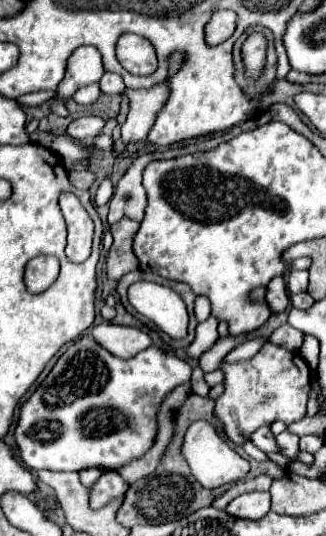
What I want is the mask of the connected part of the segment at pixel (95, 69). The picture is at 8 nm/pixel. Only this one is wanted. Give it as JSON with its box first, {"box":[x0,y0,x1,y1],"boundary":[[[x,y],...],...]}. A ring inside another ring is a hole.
{"box":[51,45,104,117],"boundary":[[[82,45],[78,47],[70,59],[68,59],[68,67],[66,67],[66,75],[60,81],[58,89],[56,89],[56,103],[52,103],[51,110],[60,117],[68,116],[66,105],[62,103],[64,99],[70,99],[76,89],[90,83],[98,83],[100,77],[104,75],[104,67],[102,67],[102,57],[100,51],[92,45]]]}

